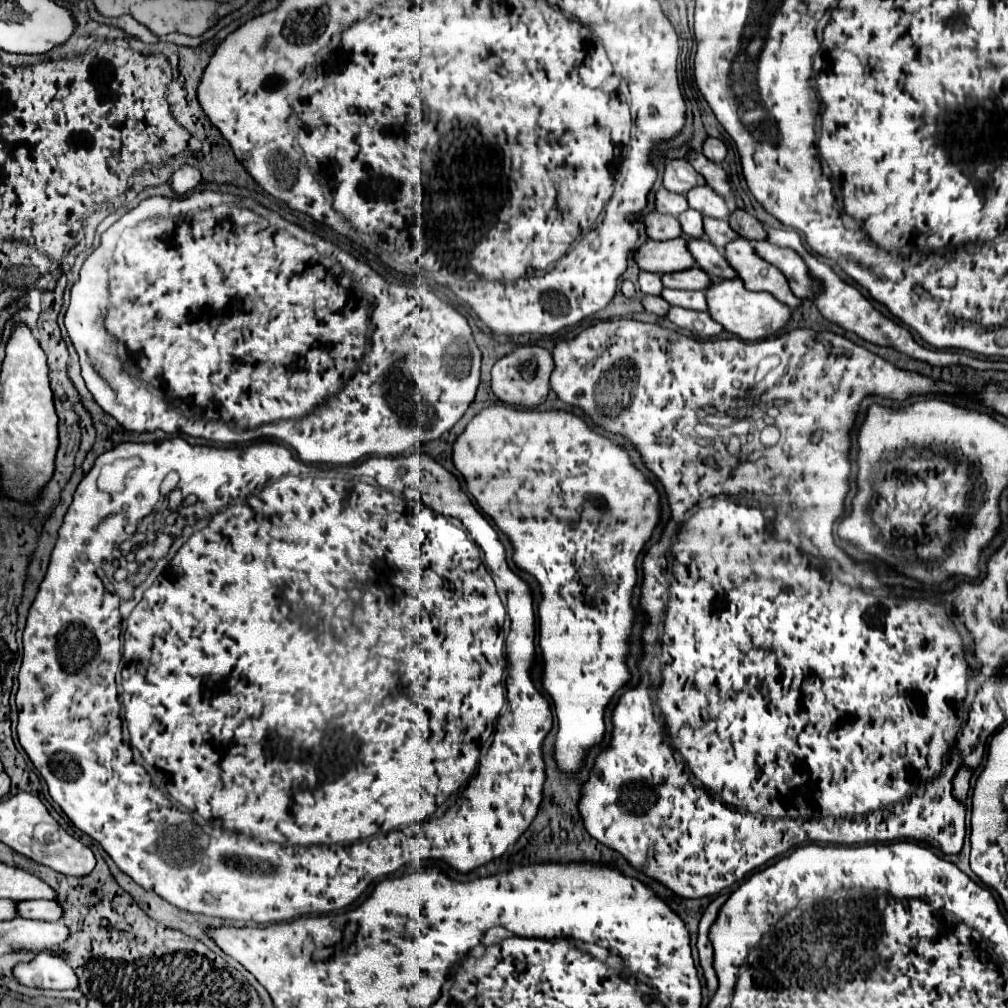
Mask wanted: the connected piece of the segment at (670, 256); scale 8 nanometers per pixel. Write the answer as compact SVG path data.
M683 237L669 241L649 239L635 251L635 261L643 271L661 275L695 267L695 259L691 251L687 251L687 239Z

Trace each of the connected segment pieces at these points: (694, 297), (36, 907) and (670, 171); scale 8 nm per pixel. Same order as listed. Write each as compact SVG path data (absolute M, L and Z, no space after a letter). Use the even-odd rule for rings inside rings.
M663 289L663 299L667 299L671 305L683 307L683 309L695 309L695 311L707 311L707 299L701 291L675 291L675 289Z
M21 901L19 915L27 919L59 921L63 917L63 907L59 901Z
M673 159L665 165L665 173L663 173L665 189L685 195L689 189L697 185L701 185L701 177L685 159Z

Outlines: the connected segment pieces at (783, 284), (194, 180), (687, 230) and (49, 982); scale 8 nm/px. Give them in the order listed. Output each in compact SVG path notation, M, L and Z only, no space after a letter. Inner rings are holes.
M739 237L731 241L725 247L725 257L731 263L731 267L739 273L739 277L745 281L745 287L751 291L767 291L777 301L789 305L791 309L799 307L803 301L797 299L787 283L787 277L781 275L777 267L755 255L755 249L751 241Z
M185 165L185 167L177 169L169 179L169 185L171 185L173 193L179 195L179 197L189 193L199 183L201 183L201 173L199 173L197 167L191 167L191 165Z
M685 211L683 215L679 215L679 221L681 221L681 227L683 227L683 233L687 237L693 237L693 239L701 239L703 237L703 217L699 215L699 211Z
M39 953L29 963L19 963L13 973L23 985L39 989L77 989L79 985L69 963L45 953Z

